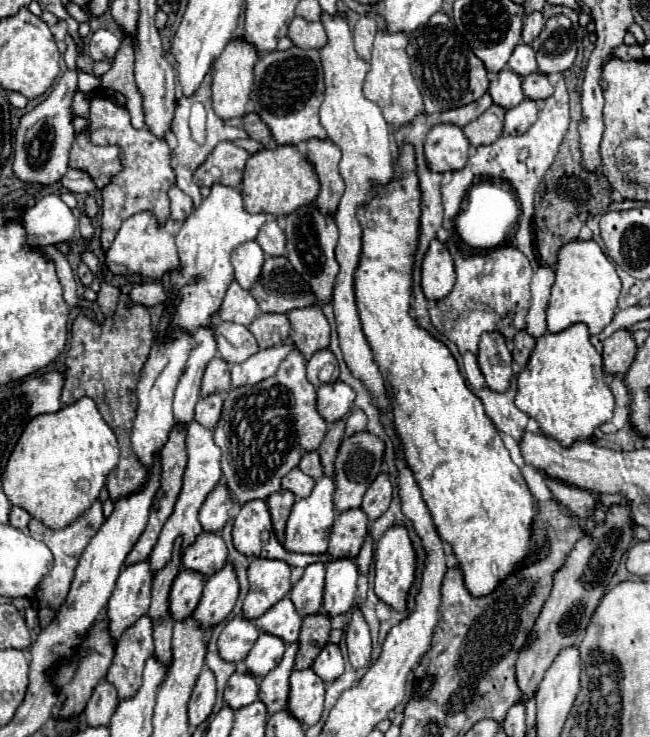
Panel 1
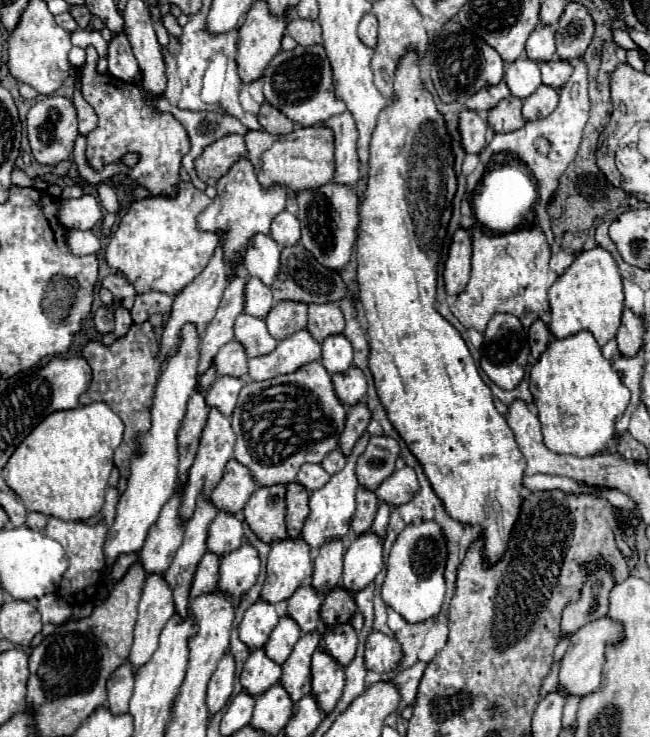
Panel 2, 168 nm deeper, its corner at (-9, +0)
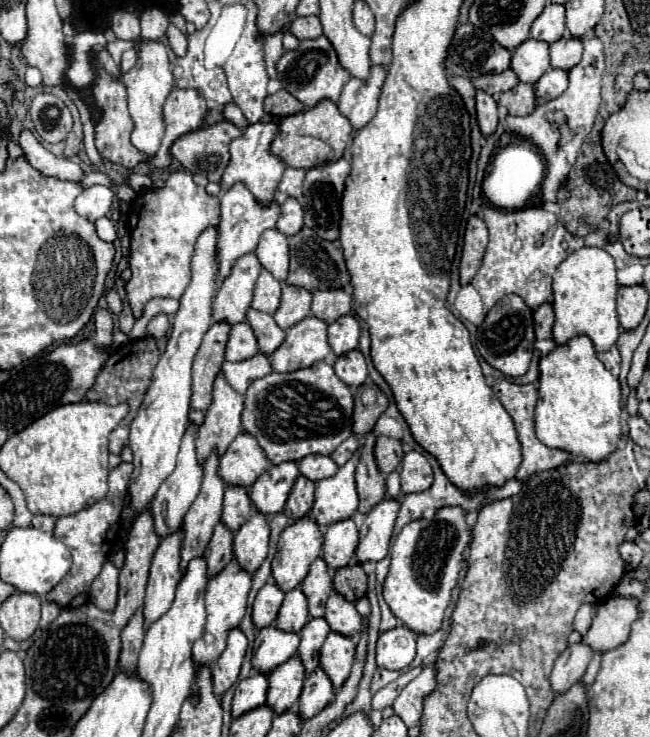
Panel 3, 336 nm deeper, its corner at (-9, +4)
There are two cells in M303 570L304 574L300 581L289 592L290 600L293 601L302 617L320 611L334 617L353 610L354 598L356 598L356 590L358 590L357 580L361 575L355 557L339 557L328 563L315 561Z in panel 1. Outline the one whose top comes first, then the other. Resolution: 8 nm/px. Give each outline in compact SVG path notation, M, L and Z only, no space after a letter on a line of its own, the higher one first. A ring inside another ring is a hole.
M339 557L325 563L324 603L321 612L331 617L344 615L354 606L358 590L358 569L355 557Z
M315 561L304 568L300 581L291 588L289 598L302 617L322 611L325 587L325 563Z

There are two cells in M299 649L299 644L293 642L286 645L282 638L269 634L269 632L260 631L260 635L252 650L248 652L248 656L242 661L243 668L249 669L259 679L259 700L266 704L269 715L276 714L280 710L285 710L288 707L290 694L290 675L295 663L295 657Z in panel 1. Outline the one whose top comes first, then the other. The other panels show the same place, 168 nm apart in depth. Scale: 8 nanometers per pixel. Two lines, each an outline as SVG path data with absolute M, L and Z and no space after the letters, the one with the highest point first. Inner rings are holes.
M260 631L260 635L248 656L242 661L243 668L249 669L258 679L274 670L284 657L287 645L282 638Z
M293 642L288 644L284 657L274 670L270 670L266 676L259 679L259 700L266 704L269 715L276 714L280 710L288 707L290 694L290 675L295 663L295 657L299 649L299 644Z

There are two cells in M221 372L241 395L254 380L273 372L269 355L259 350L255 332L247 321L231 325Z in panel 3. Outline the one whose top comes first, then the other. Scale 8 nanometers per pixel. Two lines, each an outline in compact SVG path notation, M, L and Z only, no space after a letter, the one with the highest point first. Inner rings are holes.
M247 321L231 325L227 340L225 361L241 362L260 352L257 337Z
M260 351L255 356L247 358L247 360L241 360L241 362L224 361L221 372L225 375L229 385L236 392L244 395L254 380L259 380L259 378L271 374L273 368L271 361L269 361L269 355Z

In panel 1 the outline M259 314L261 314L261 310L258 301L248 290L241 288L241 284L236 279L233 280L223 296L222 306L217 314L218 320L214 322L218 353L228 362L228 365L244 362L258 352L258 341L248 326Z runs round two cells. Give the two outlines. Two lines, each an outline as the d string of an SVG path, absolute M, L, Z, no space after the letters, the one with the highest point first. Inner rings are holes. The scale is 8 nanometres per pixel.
M233 280L225 296L222 306L217 314L218 320L236 322L248 327L257 316L261 314L258 301L245 288L241 288L238 281Z
M221 320L214 325L218 353L228 365L244 362L258 352L258 341L245 325Z

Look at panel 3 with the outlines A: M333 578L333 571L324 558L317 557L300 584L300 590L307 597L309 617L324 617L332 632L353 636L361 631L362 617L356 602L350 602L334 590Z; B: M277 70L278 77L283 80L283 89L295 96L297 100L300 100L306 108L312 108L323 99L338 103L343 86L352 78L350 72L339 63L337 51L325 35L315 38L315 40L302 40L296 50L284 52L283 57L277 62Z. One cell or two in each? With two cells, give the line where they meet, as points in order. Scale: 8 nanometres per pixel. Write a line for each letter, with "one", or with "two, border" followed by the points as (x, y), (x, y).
A: two, border (333, 588), (329, 592), (325, 603), (324, 616)
B: one

